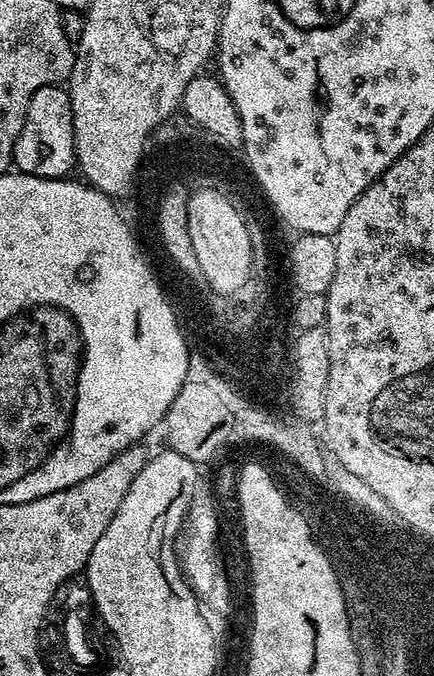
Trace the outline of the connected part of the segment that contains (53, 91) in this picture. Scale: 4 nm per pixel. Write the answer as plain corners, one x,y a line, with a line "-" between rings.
51,84
42,86
42,90
34,90
34,98
30,98
26,122
22,122
22,134
18,134
12,158
15,167
27,176
58,180
67,177
71,173
68,171
73,171
76,162
74,118
67,87

